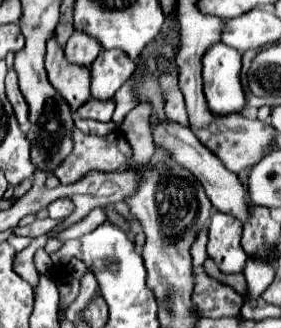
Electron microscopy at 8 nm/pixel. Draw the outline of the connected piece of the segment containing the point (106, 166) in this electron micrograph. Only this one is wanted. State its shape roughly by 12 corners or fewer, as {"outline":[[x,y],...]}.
{"outline":[[73,127],[73,151],[55,169],[75,183],[91,169],[117,171],[132,149],[117,132],[87,135]]}

